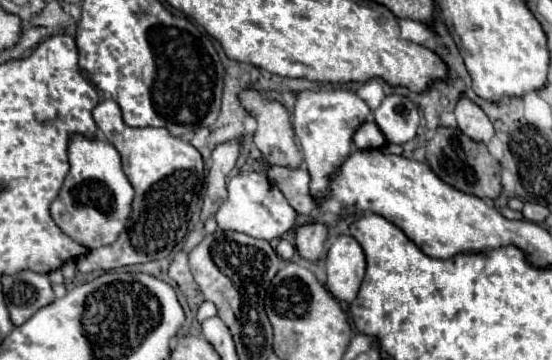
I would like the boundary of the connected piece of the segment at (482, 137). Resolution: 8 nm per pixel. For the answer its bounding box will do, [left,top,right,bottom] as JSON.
[455,95,493,143]

